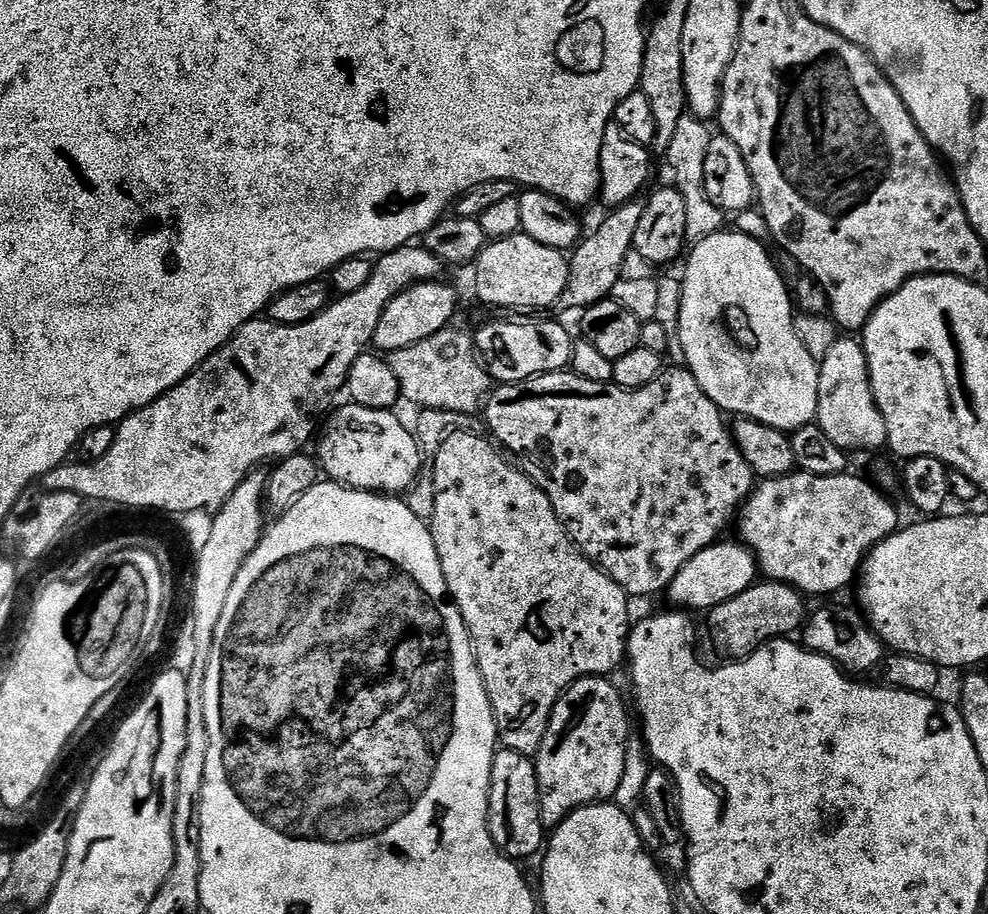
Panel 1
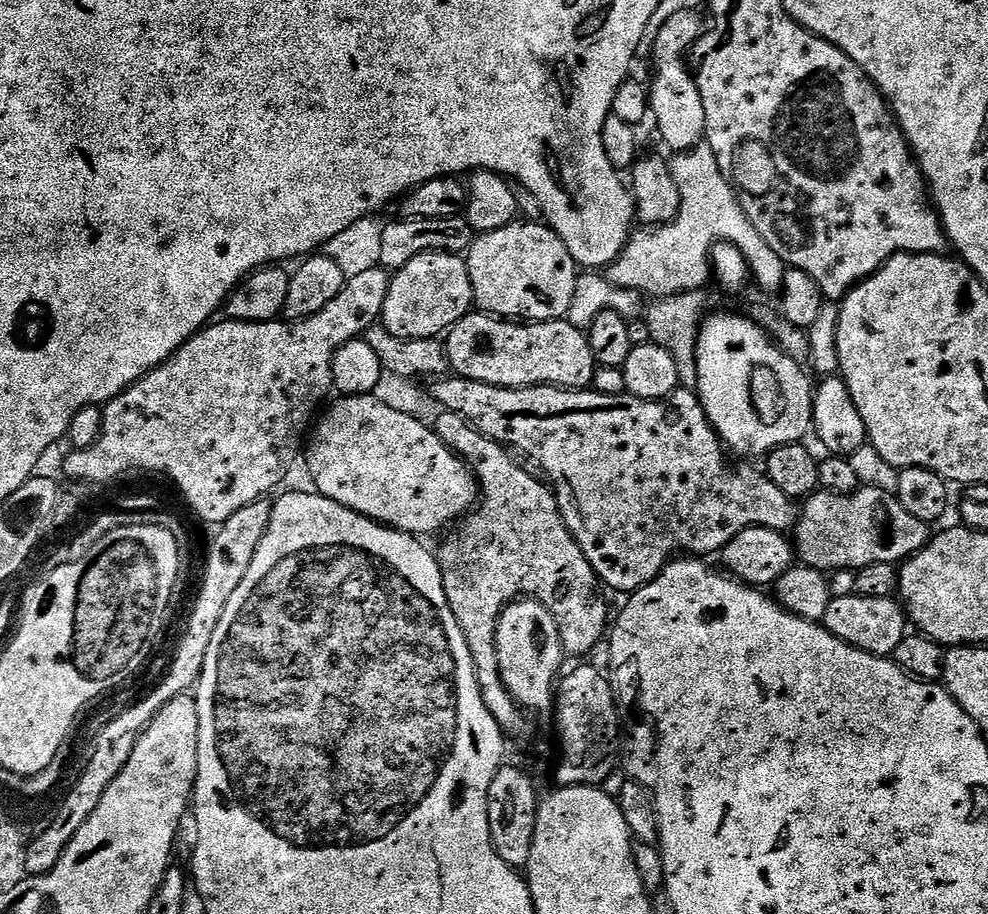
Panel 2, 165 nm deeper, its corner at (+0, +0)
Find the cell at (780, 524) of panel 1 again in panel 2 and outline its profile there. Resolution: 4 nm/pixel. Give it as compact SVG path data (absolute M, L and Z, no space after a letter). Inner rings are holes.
M862 486L850 494L817 490L807 497L800 508L800 517L796 519L794 547L799 563L833 574L847 568L859 570L874 566L874 562L899 565L921 552L933 535L929 524L908 513L893 493Z

